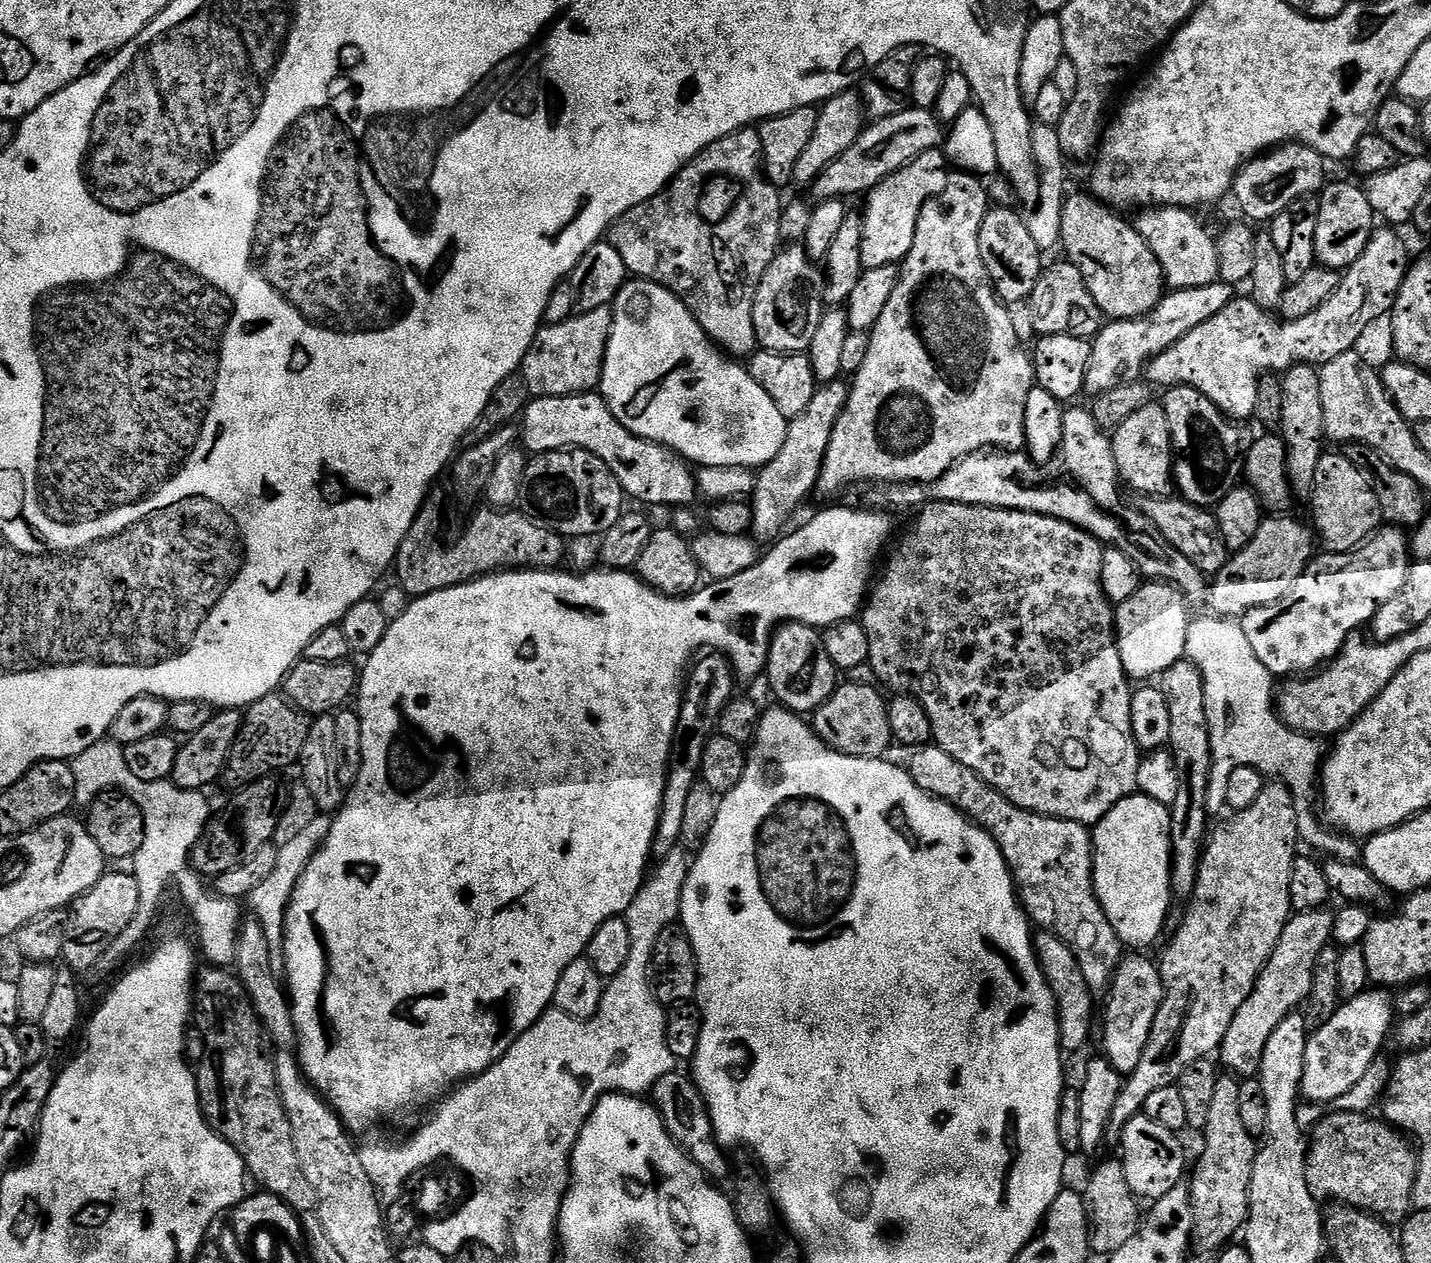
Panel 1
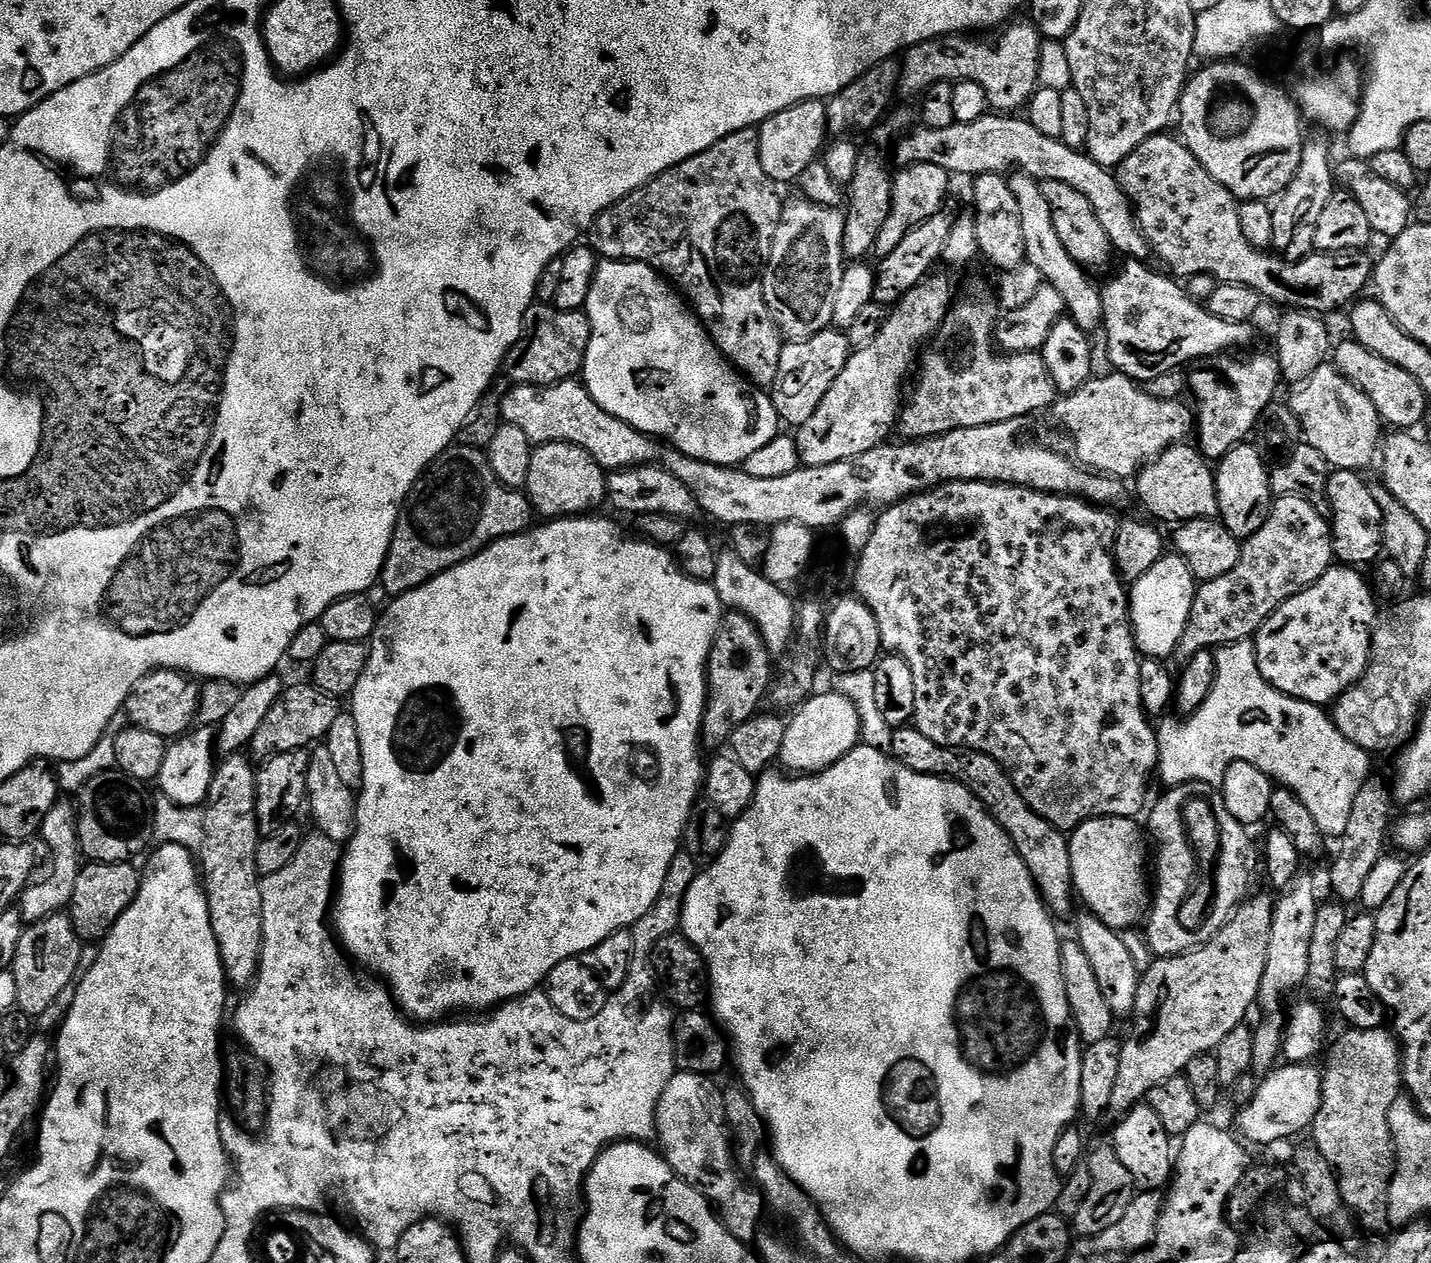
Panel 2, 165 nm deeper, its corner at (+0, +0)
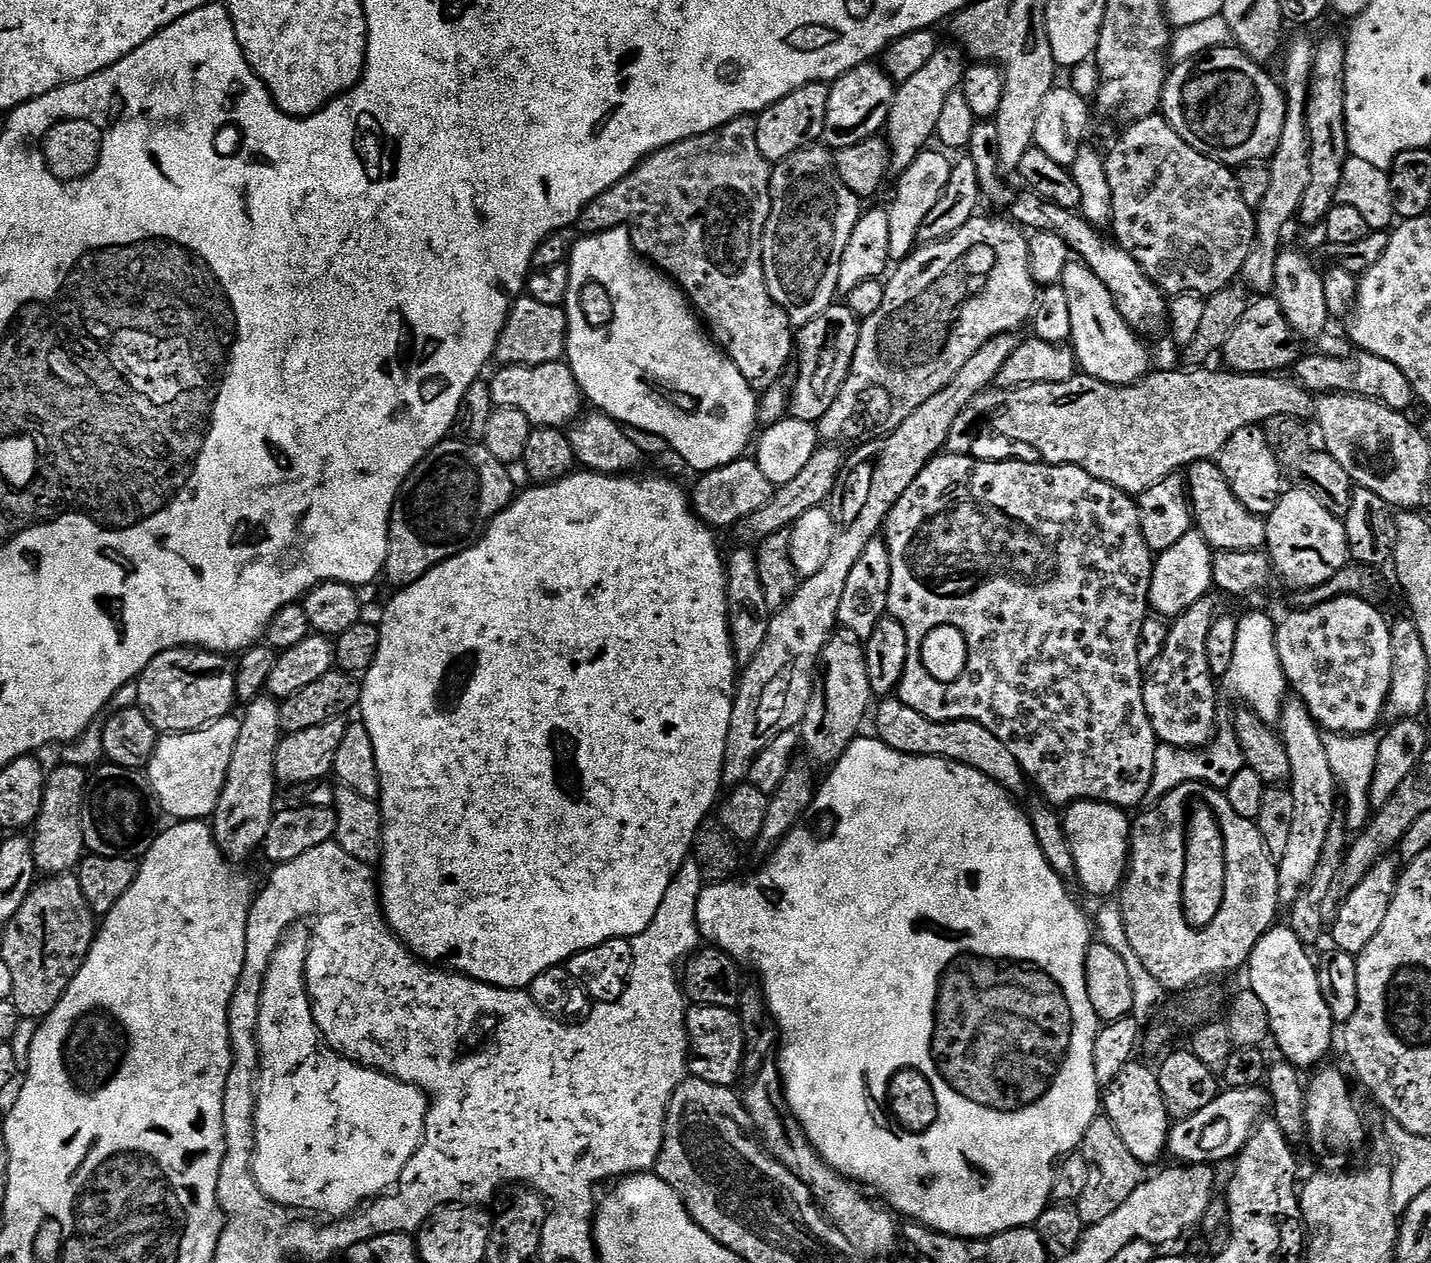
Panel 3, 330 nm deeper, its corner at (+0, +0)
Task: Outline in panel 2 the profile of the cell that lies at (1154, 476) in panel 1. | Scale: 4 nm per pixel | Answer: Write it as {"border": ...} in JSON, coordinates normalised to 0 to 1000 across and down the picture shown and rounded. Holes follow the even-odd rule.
{"border":[[[830,350],[818,352],[807,364],[800,367],[792,378],[794,390],[806,413],[814,412],[824,416],[829,412],[843,412],[852,409],[850,375],[838,354]]]}

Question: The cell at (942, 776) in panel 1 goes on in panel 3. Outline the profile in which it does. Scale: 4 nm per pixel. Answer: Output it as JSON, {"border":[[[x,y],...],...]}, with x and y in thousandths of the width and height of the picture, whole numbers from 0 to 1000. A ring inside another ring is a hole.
{"border":[[[618,553],[611,558],[612,580],[611,585],[616,586],[622,594],[628,594],[634,599],[652,599],[659,602],[665,602],[668,605],[674,605],[698,621],[702,627],[711,629],[717,624],[717,615],[711,600],[706,597],[706,593],[697,584],[692,581],[689,575],[677,570],[667,570],[667,572],[653,572],[648,570],[642,562],[636,562],[628,553]]]}

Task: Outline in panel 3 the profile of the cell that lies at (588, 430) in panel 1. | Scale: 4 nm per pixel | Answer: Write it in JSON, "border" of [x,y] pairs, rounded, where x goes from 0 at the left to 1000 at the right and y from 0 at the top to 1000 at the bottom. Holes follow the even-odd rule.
{"border":[[[396,287],[377,288],[372,291],[356,288],[349,293],[350,295],[341,304],[341,314],[347,323],[363,325],[375,339],[394,340],[406,329],[407,311]]]}

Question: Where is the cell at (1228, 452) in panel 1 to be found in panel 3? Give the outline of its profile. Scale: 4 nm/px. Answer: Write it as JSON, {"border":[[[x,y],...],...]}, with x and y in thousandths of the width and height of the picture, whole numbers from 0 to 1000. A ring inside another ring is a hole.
{"border":[[[883,233],[876,237],[872,241],[871,249],[868,249],[868,255],[862,258],[860,268],[857,268],[857,274],[854,279],[857,291],[862,295],[874,295],[876,296],[897,296],[904,291],[910,281],[909,270],[906,262],[899,255],[899,249],[896,249],[896,242],[888,234]]]}

